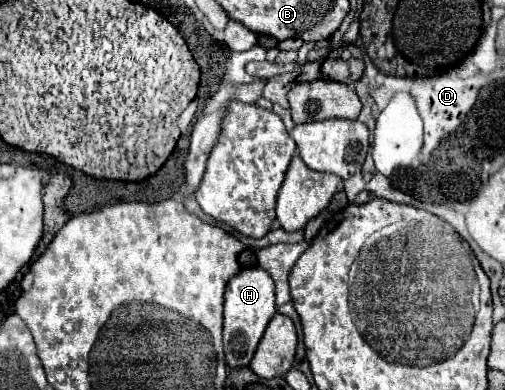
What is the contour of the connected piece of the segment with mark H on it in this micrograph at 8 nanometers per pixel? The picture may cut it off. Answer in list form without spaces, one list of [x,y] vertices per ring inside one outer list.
[[[262,266],[244,268],[228,280],[226,294],[224,294],[224,332],[222,334],[224,334],[226,362],[230,368],[240,368],[250,364],[266,324],[276,314],[274,300],[276,300],[274,280]]]

